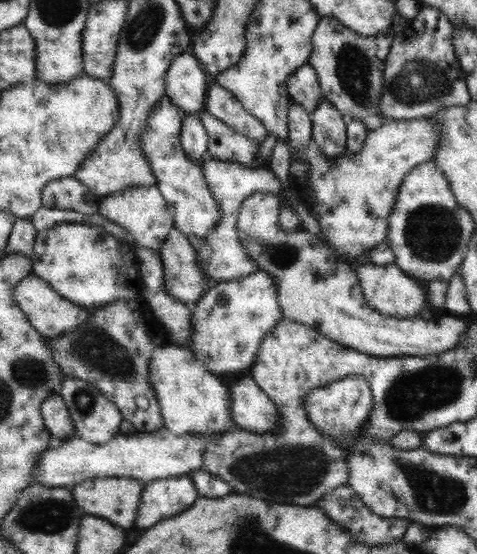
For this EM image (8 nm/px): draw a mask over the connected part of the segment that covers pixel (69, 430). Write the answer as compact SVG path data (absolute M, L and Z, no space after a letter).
M55 390L42 402L41 415L54 442L67 440L69 436L74 435L74 425L69 410L63 398Z

